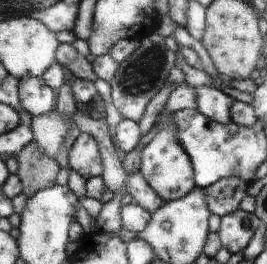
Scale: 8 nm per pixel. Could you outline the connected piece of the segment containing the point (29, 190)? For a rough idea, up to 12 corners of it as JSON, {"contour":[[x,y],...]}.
{"contour":[[35,141],[20,152],[17,176],[28,198],[60,171]]}

